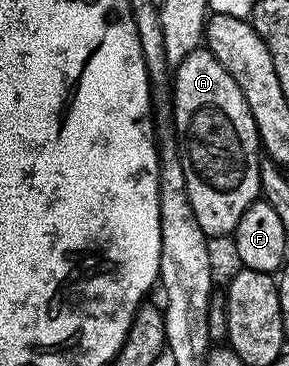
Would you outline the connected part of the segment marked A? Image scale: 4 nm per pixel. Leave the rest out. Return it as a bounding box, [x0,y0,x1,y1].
[173,47,261,239]

